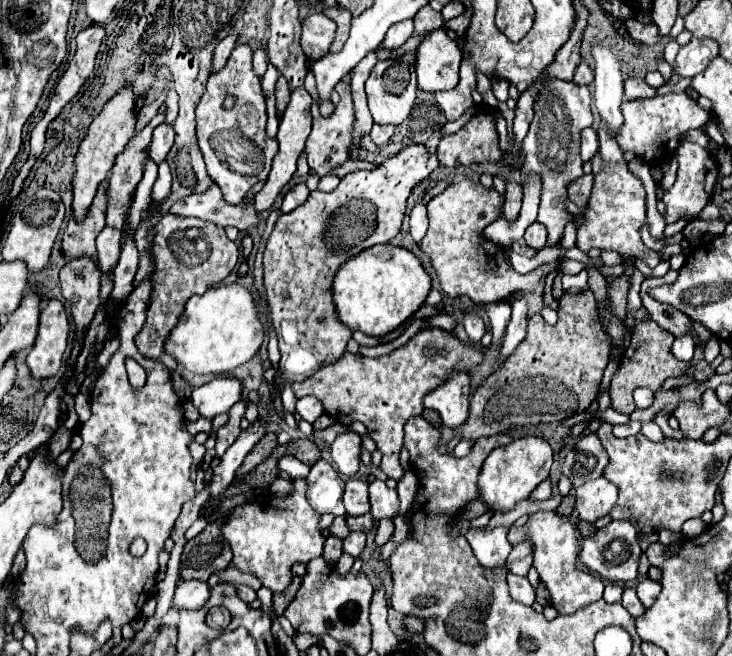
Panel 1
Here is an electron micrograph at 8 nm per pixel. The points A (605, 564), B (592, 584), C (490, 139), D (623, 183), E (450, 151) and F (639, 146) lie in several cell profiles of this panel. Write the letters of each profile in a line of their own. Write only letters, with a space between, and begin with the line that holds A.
A
B
C E
D
F

